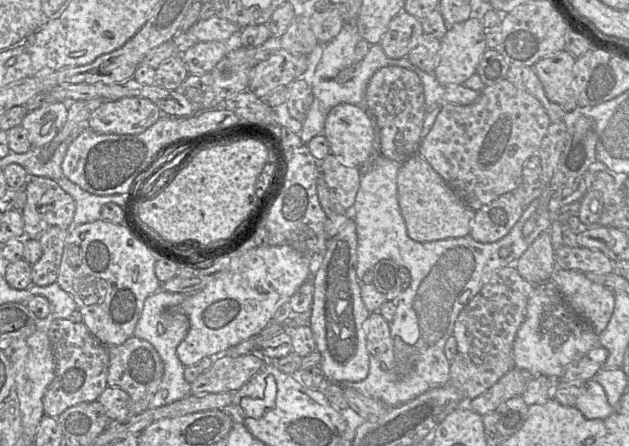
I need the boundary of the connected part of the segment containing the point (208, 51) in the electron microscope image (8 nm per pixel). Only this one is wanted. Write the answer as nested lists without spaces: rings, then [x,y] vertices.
[[[220,41],[197,42],[189,48],[181,58],[189,74],[205,74],[227,55],[229,44]]]

